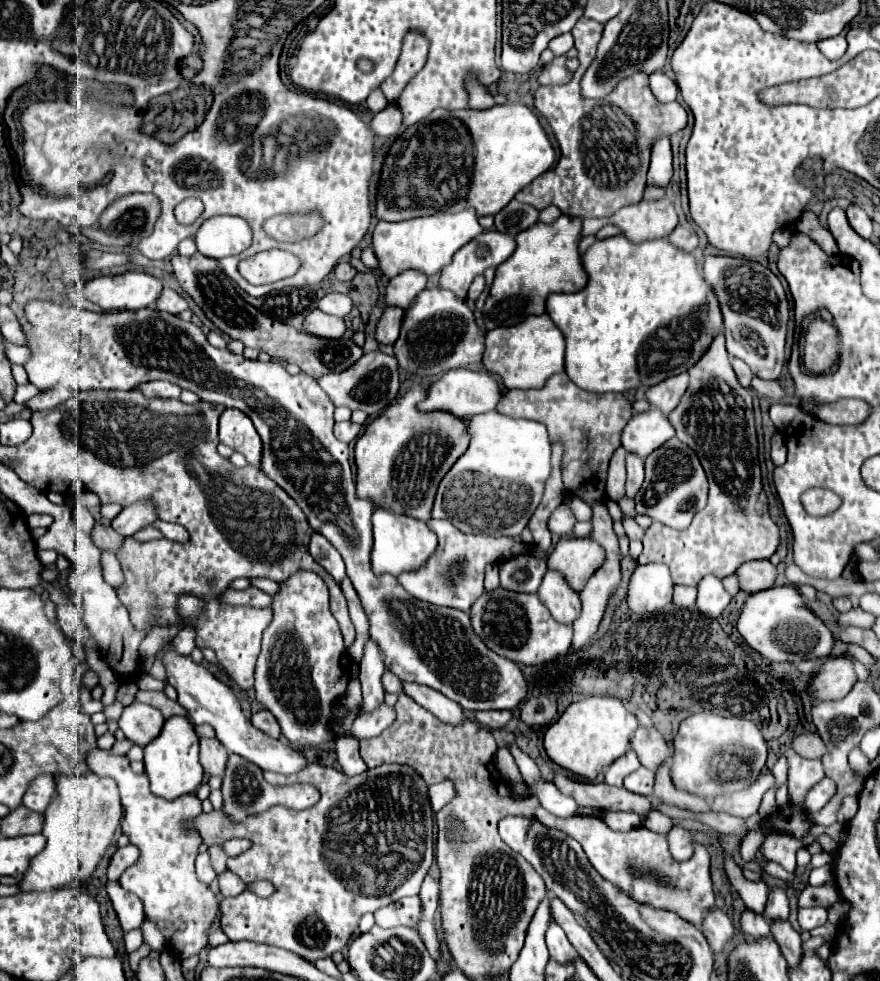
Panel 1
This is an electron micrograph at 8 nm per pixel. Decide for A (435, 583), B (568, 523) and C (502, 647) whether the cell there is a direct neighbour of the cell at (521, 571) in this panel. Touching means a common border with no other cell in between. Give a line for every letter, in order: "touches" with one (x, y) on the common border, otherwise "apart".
A: touches (512, 555)
B: apart
C: touches (517, 591)

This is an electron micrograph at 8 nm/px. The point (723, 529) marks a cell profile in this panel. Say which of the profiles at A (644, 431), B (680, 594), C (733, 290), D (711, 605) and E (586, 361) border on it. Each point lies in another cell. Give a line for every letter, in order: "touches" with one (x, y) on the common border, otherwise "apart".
A: touches (672, 425)
B: touches (686, 585)
C: touches (724, 344)
D: touches (706, 575)
E: touches (705, 352)

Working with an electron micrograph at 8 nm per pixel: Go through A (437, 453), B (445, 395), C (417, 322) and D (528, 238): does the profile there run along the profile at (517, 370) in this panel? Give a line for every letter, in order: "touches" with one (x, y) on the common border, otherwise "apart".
A: apart
B: touches (496, 376)
C: touches (484, 347)
D: touches (517, 323)

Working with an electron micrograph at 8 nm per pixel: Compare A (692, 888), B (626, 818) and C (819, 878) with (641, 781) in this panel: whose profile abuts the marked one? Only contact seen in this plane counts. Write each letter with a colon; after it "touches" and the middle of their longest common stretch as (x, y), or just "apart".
A: apart
B: apart
C: apart

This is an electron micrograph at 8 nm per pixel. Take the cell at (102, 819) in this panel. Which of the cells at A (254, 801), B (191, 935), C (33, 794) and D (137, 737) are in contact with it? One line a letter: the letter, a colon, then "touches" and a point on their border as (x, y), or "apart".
A: apart
B: touches (118, 795)
C: touches (53, 798)
D: apart

